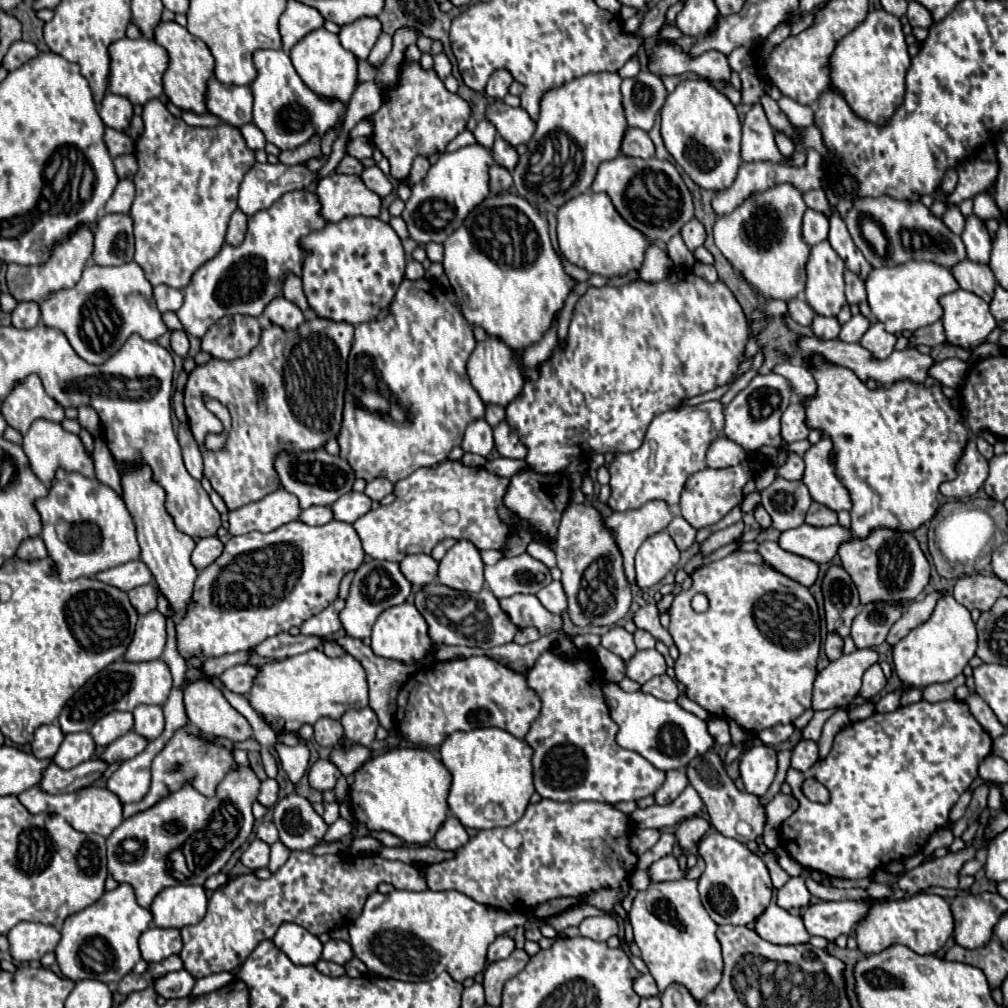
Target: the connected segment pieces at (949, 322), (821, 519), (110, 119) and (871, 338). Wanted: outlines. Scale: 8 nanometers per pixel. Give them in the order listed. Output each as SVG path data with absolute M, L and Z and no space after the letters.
M958 288L952 294L940 298L944 310L942 322L946 340L956 346L976 348L996 328L996 320L988 310L988 304L974 292Z
M812 502L808 514L806 514L806 524L810 526L832 526L836 524L836 512L828 510L826 506L820 506L818 502Z
M108 92L102 100L102 108L100 108L100 118L104 120L106 126L114 128L114 130L126 130L130 120L132 120L132 104L128 102L128 98L118 96Z
M876 322L874 326L870 326L866 330L866 334L862 336L860 344L872 352L874 358L888 358L888 354L894 352L894 344L896 344L896 336L894 334L888 334L884 330L884 324L882 322Z

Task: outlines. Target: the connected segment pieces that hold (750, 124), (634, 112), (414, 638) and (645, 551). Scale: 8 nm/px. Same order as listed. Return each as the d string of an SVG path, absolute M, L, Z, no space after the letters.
M754 104L742 122L742 160L780 162L782 154L774 140L774 130L764 114L762 104Z
M638 72L634 78L622 80L620 92L628 124L650 130L666 100L666 88L662 80L652 72Z
M404 602L398 606L392 606L388 610L384 610L374 628L372 628L372 652L376 656L384 656L384 658L392 658L392 660L400 660L400 662L418 662L426 656L426 652L432 648L432 640L428 636L428 626L424 622L424 618L420 616L420 612L416 610L414 604Z
M658 532L644 540L636 552L636 584L650 588L658 584L680 560L680 550L666 532Z

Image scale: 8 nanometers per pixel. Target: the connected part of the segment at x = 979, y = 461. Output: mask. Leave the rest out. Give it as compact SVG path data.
M974 438L964 446L964 454L956 462L956 478L942 482L940 492L950 498L966 498L982 488L988 476L988 460L976 450Z

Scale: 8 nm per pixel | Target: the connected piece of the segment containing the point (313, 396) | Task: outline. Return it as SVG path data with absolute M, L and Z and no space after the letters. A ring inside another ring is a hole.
M320 318L316 352L306 352L306 358L300 360L290 358L296 356L294 346L302 342L300 332L288 332L272 324L264 328L260 344L250 354L232 362L212 358L190 372L184 389L188 424L204 454L204 476L230 510L236 510L248 502L256 502L280 488L276 470L272 466L278 452L316 450L322 448L326 440L336 438L342 422L346 360L352 338L352 324ZM202 394L222 402L232 416L228 442L220 452L208 452L204 448L206 434L220 432L222 422L204 406Z

